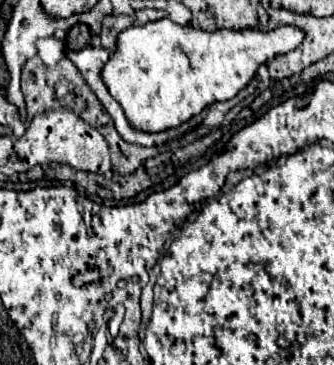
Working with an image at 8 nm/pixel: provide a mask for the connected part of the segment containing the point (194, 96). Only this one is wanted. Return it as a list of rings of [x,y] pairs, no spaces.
[[[160,18],[122,30],[100,78],[112,98],[122,106],[132,128],[164,132],[178,128],[214,102],[234,98],[252,80],[260,64],[294,50],[302,38],[304,34],[294,26],[280,26],[268,32],[202,32],[192,26],[174,24],[170,18]]]

